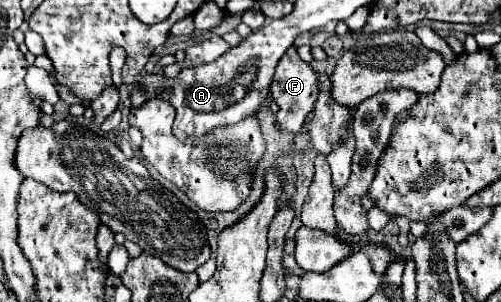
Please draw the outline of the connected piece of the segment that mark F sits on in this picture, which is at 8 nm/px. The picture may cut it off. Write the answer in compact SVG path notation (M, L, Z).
M290 47L286 51L286 55L278 61L276 73L274 73L274 79L272 79L272 85L270 85L270 93L272 93L272 99L280 107L280 111L276 113L278 129L288 131L292 135L300 133L300 129L302 129L302 125L306 121L306 115L312 111L314 101L318 97L318 75L308 63L304 63L296 55L296 47Z

